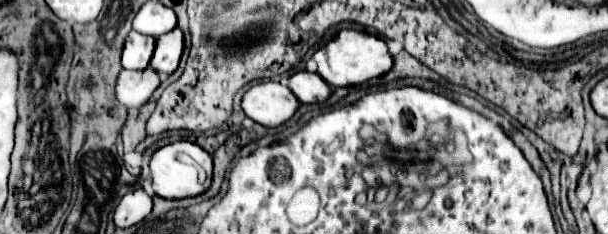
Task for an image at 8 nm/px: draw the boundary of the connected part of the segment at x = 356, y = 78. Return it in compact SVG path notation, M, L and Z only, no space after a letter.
M351 29L341 31L333 41L329 41L325 47L315 51L313 61L319 67L317 73L333 87L351 87L351 85L367 83L369 79L377 79L385 75L393 67L393 55L389 53L387 43L381 37Z

